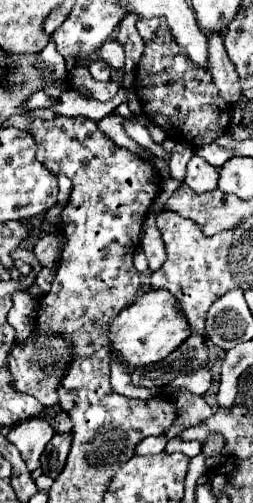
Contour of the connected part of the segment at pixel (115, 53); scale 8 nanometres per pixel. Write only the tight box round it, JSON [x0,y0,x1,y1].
[100,41,124,71]

